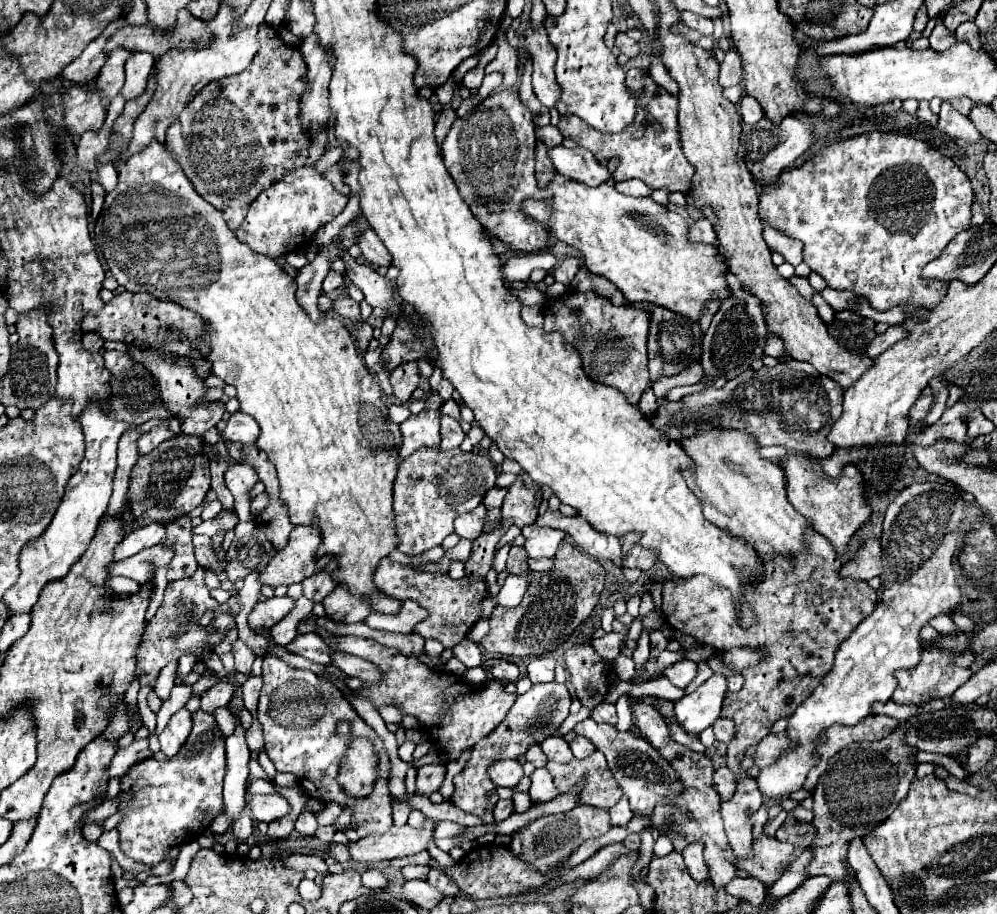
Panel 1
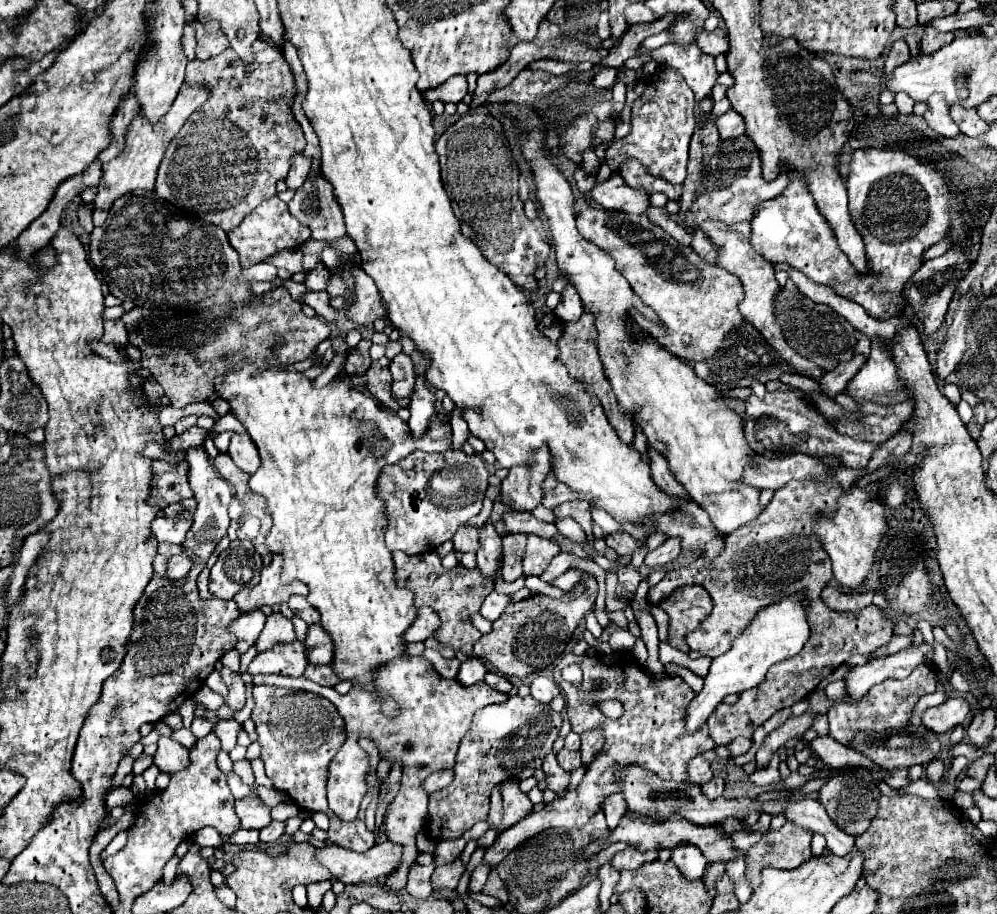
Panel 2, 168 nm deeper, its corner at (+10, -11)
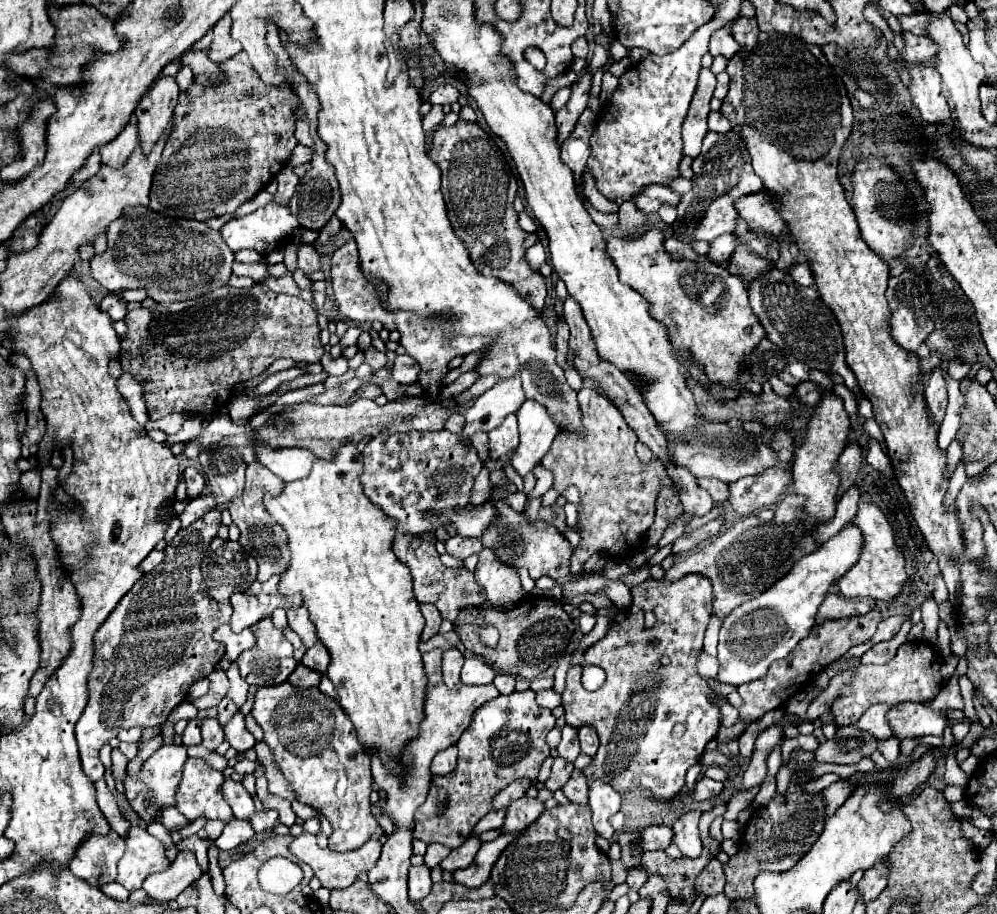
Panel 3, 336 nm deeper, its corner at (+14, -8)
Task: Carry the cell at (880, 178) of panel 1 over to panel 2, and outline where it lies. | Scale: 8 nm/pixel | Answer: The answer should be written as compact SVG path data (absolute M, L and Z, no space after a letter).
M859 148L851 154L849 174L845 178L845 186L849 192L851 220L865 242L869 272L865 272L865 274L857 272L853 268L853 264L849 262L849 258L841 252L831 226L827 224L827 220L819 212L809 188L807 188L807 180L801 176L791 180L781 196L777 196L775 200L767 200L765 204L759 204L757 214L751 220L751 238L749 238L751 246L771 264L787 262L791 268L797 268L813 282L829 286L839 296L861 304L867 310L867 314L875 320L887 320L887 318L899 316L907 308L907 300L903 298L905 282L923 264L923 254L933 244L937 244L939 240L943 240L949 234L951 200L953 200L953 194L949 192L949 184L933 166L919 162L917 158L909 156L903 150L897 150L897 148Z

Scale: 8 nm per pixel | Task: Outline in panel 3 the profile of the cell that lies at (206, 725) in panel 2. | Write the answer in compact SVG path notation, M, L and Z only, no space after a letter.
M191 719L185 733L183 733L183 745L185 747L191 747L191 745L199 745L201 743L201 733L199 733L199 725L201 721L199 719Z

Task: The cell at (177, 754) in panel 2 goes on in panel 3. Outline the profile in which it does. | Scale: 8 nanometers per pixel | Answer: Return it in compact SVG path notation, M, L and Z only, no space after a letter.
M183 745L175 747L161 747L155 751L155 755L151 755L141 771L137 775L131 775L127 773L125 775L125 781L123 781L123 789L125 789L125 795L127 795L127 801L129 805L133 807L133 811L145 821L145 823L151 823L155 821L155 817L159 815L159 811L163 807L175 807L177 805L177 799L175 799L175 793L177 793L177 787L179 787L179 781L181 781L181 773L183 773L183 763L187 761L187 749Z

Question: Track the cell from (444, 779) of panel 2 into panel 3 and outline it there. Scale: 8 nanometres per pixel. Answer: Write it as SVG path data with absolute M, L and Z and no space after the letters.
M451 745L443 751L439 751L435 757L433 757L433 763L431 763L431 773L433 775L447 775L455 769L457 765L457 745Z

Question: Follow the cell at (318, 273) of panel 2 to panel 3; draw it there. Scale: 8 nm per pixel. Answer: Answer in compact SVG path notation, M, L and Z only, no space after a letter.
M301 245L297 251L297 257L299 257L299 269L305 275L311 275L313 271L319 269L319 253L315 251L313 245Z

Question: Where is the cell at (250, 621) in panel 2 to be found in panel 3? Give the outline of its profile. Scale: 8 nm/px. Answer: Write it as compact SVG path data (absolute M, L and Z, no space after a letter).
M221 625L219 629L215 629L213 639L225 645L225 659L229 659L229 661L235 661L245 649L251 649L255 645L255 637L253 637L251 629L233 633L229 625Z

